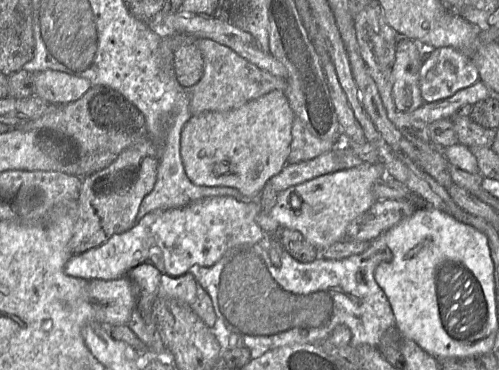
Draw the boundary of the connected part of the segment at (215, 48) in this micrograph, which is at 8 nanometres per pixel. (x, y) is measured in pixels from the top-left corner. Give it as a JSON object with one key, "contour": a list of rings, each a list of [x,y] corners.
{"contour":[[[196,39],[200,49],[204,70],[201,79],[194,86],[186,88],[191,115],[209,111],[225,112],[241,107],[270,91],[286,89],[286,80],[265,71],[247,61],[229,47],[211,39]]]}

